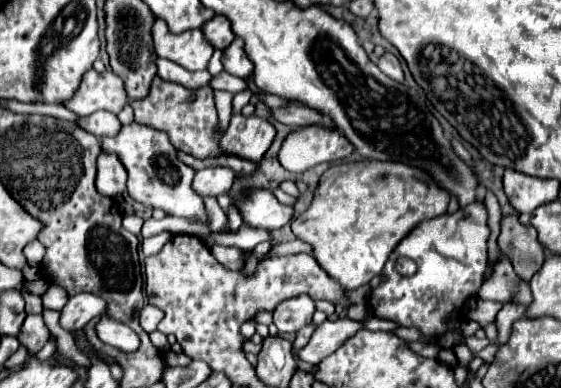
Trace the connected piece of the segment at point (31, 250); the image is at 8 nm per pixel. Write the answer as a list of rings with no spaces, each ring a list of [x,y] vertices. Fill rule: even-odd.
[[[32,241],[30,245],[26,245],[24,247],[24,255],[26,255],[26,261],[28,261],[28,265],[40,265],[42,263],[42,259],[44,259],[44,247],[42,247],[42,243],[38,243],[38,241]]]

